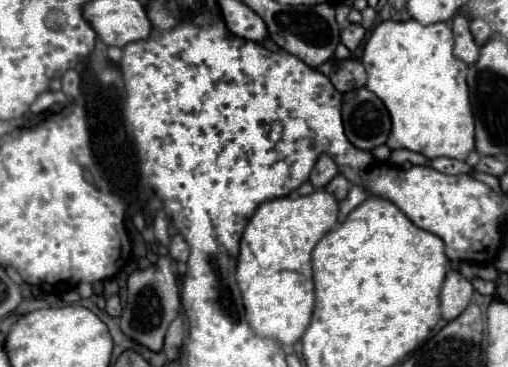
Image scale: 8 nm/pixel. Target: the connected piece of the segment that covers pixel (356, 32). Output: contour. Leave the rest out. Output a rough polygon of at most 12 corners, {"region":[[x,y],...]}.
{"region":[[349,24],[341,42],[353,52],[365,36],[361,24]]}

